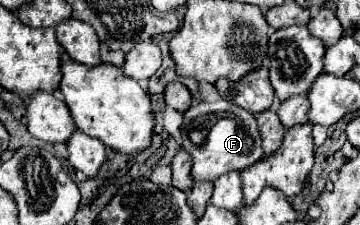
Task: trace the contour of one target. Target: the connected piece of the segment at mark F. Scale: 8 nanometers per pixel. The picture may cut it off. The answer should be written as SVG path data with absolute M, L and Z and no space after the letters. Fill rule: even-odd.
M197 101L183 113L181 147L191 155L191 175L199 181L215 181L229 171L241 171L263 157L257 121L231 101Z

